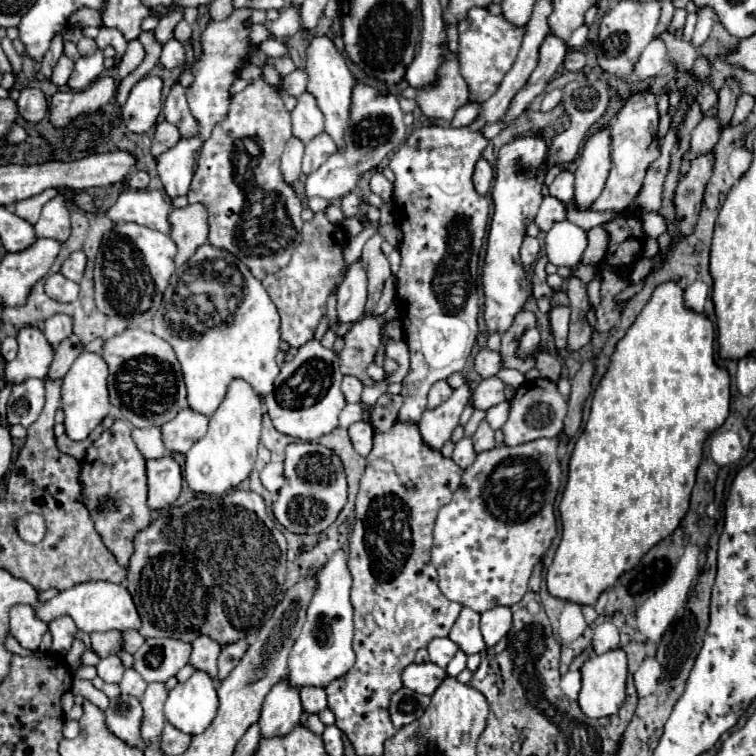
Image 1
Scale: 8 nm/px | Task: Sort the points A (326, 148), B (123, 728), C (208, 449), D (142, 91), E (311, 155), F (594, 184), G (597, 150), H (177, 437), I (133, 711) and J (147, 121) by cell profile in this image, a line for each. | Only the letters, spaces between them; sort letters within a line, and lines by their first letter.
A E
B I
C
D J
F G
H

